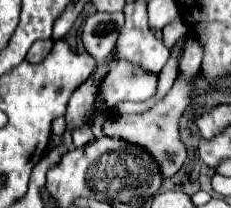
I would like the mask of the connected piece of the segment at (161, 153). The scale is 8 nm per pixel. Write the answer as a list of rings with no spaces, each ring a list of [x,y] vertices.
[[[189,31],[189,37],[185,41],[183,59],[181,59],[181,73],[179,73],[173,89],[165,95],[165,99],[161,103],[157,103],[157,107],[153,107],[141,115],[117,115],[113,119],[107,119],[105,127],[103,127],[107,137],[119,137],[119,139],[125,139],[125,141],[131,141],[131,143],[145,147],[157,159],[165,179],[175,175],[187,157],[185,145],[179,139],[179,125],[177,123],[179,123],[183,109],[187,105],[191,105],[191,83],[201,67],[201,59],[203,59],[203,45],[199,43],[197,35],[193,31]]]

